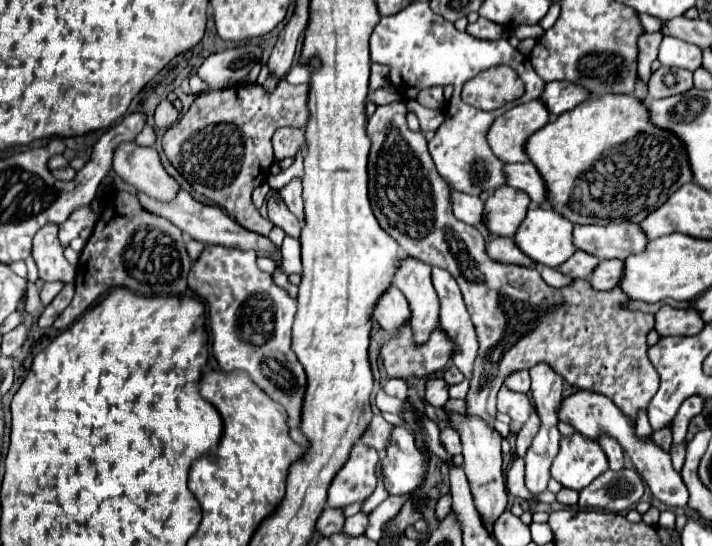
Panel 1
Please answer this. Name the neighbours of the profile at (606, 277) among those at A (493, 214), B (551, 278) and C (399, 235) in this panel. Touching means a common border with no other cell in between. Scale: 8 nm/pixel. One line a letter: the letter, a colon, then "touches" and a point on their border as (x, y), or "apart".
A: apart
B: apart
C: touches (600, 290)

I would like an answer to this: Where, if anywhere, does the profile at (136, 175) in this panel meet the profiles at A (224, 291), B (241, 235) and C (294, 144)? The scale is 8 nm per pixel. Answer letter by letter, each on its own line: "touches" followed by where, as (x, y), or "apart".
A: apart
B: touches (158, 199)
C: apart

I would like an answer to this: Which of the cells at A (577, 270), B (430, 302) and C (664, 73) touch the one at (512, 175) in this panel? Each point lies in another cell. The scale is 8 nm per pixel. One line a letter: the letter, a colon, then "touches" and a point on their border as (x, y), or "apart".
A: apart
B: apart
C: apart

